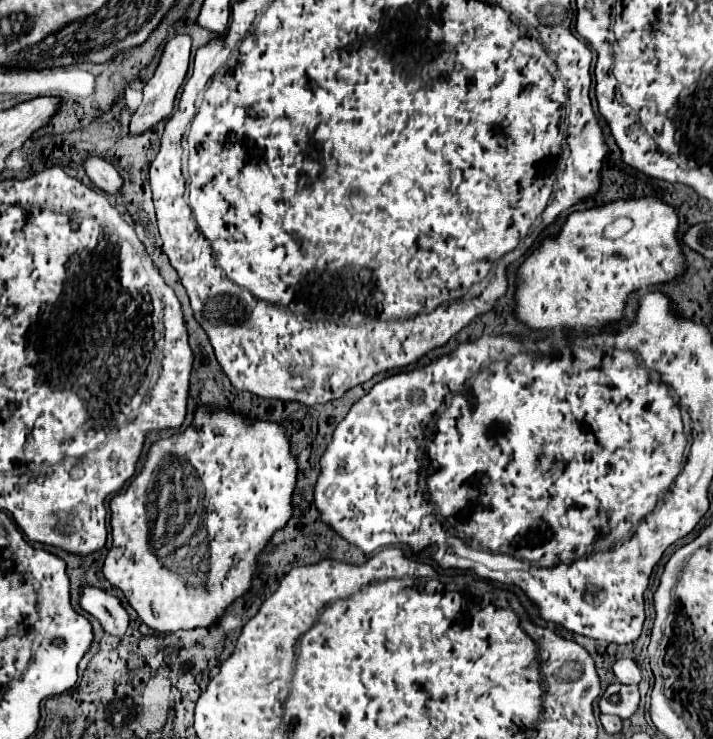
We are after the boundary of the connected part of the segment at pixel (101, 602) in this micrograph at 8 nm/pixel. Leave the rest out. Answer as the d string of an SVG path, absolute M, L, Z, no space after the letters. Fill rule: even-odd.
M86 586L80 598L80 606L100 620L102 628L112 636L124 636L130 624L130 616L122 602L114 594Z

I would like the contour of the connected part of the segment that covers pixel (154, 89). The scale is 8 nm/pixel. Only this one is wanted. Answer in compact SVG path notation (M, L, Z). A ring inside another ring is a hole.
M174 36L172 40L166 42L164 46L164 52L162 52L162 58L160 58L160 64L152 76L152 80L144 86L144 100L142 104L138 106L138 110L132 114L132 120L130 120L130 136L142 136L144 132L152 130L160 120L164 120L172 108L174 108L174 100L176 100L176 92L186 76L186 70L188 70L188 60L190 60L190 36Z

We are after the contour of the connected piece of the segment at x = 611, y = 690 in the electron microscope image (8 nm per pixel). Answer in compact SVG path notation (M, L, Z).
M610 684L606 692L600 696L600 712L614 714L620 718L630 718L638 708L640 696L638 686L624 686L624 684Z

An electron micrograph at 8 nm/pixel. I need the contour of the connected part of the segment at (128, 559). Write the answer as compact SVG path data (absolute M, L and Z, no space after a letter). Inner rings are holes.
M198 406L186 430L152 442L140 474L126 490L112 496L110 526L114 540L102 568L106 580L120 588L140 620L160 634L214 624L236 598L252 588L260 554L270 544L272 534L292 518L296 476L298 456L282 424L248 418L232 408ZM146 502L152 512L150 520L146 520Z

